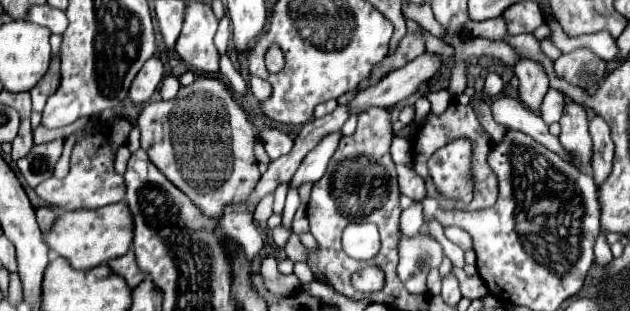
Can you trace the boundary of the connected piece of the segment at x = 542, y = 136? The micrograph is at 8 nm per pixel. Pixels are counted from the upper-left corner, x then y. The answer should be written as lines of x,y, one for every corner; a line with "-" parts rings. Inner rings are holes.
510,96
496,98
492,102
492,116
498,124
520,130
532,136
536,142
548,146
550,150
556,150
556,154
560,154
562,158
566,158
566,152
562,150
558,138
548,132
548,126
542,122
540,114
526,108
518,98
510,98

